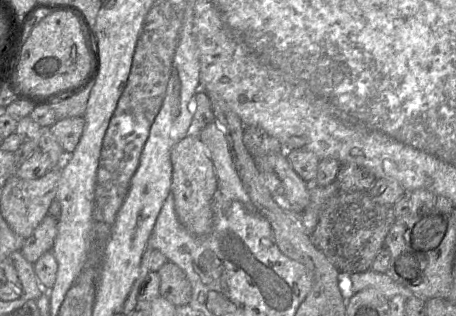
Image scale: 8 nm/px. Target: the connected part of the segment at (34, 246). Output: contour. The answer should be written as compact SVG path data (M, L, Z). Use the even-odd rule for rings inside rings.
M47 214L32 235L25 240L21 250L24 257L32 264L37 262L42 255L52 250L57 234L58 219Z

